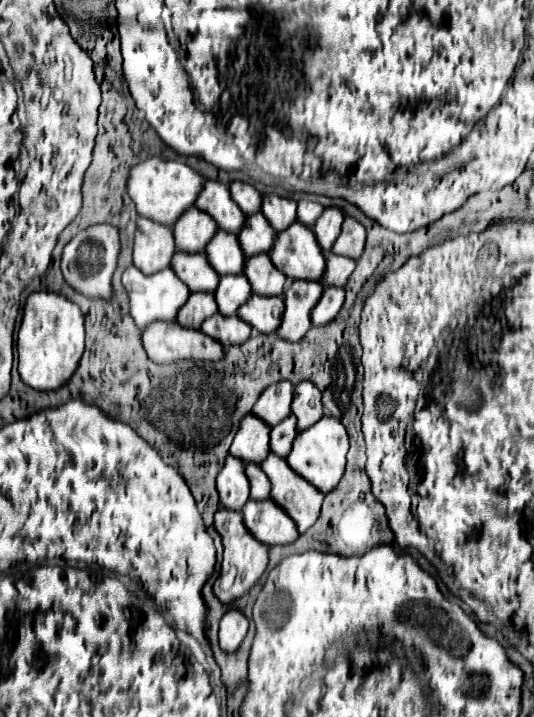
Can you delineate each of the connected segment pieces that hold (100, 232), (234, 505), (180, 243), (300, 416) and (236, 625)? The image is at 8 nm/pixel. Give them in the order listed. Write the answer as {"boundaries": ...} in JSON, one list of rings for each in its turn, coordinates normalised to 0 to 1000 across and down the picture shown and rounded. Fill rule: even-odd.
{"boundaries":[[[[180,312],[146,324],[120,346],[112,377],[120,391],[146,407],[169,416],[206,416],[210,413],[210,382],[221,365],[221,324],[202,312]]],[[[438,636],[423,639],[419,653],[404,664],[404,681],[412,692],[412,706],[427,711],[453,711],[468,692],[468,675],[457,661],[457,644]]],[[[352,290],[322,315],[330,349],[382,351],[382,340],[390,340],[390,332],[397,332],[397,324],[404,321],[393,301],[382,301],[371,290]]],[[[569,530],[551,541],[551,558],[547,558],[547,577],[554,580],[554,600],[566,603],[592,591],[603,583],[603,561],[599,561],[599,544]]],[[[427,851],[416,865],[412,865],[412,876],[408,876],[408,895],[412,904],[419,909],[442,909],[446,901],[453,898],[457,887],[464,881],[464,865],[453,854],[446,851]]]]}

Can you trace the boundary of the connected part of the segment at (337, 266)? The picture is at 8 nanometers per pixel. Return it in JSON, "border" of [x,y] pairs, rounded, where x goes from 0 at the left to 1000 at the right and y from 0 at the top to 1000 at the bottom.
{"border":[[[622,351],[610,354],[610,374],[603,382],[603,396],[610,399],[644,399],[652,393],[652,385],[659,382],[659,377],[667,374],[663,363],[652,363],[644,357],[629,357]]]}

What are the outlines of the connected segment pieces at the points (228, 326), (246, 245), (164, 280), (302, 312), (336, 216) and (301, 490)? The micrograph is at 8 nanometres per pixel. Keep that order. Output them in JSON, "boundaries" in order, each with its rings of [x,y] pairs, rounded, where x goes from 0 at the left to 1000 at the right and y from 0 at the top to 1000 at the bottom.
{"boundaries":[[[[412,438],[386,444],[375,460],[386,469],[397,469],[401,474],[408,474],[412,480],[453,480],[457,474],[464,474],[472,463],[472,457],[446,441],[412,441]]],[[[479,296],[472,301],[461,301],[457,315],[442,332],[449,338],[457,357],[476,357],[487,351],[502,351],[509,340],[509,329],[517,329],[517,324],[502,318],[502,310],[494,307],[491,296]]],[[[243,371],[228,382],[228,396],[240,407],[243,441],[251,444],[251,452],[258,457],[270,457],[270,452],[281,452],[285,446],[326,446],[330,435],[337,432],[345,418],[352,418],[352,413],[356,413],[356,404],[348,402],[348,396],[318,374],[300,377],[285,385],[273,385],[258,374]]],[[[551,391],[543,399],[536,399],[532,416],[532,441],[528,452],[521,457],[521,469],[539,477],[562,477],[562,471],[577,463],[584,455],[581,435],[592,427],[592,418],[603,413],[603,396],[599,393],[562,393]]],[[[610,290],[603,296],[603,301],[584,318],[592,324],[592,335],[603,351],[614,351],[622,346],[622,340],[629,338],[629,329],[637,326],[640,310],[644,310],[644,298],[633,290]]],[[[502,636],[487,653],[506,669],[506,695],[551,725],[562,745],[569,745],[599,720],[599,706],[607,689],[592,683],[581,672],[569,672],[547,653],[539,653],[532,639]]]]}

